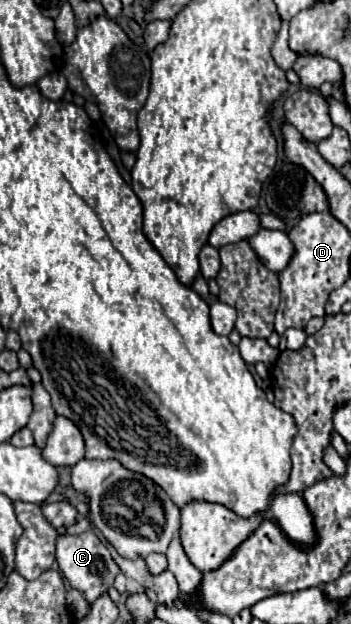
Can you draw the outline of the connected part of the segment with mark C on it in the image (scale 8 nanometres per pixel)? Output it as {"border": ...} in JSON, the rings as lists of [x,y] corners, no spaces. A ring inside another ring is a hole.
{"border":[[[87,530],[83,534],[59,534],[55,546],[57,546],[55,558],[59,562],[63,576],[69,580],[69,584],[73,588],[81,590],[89,602],[93,602],[99,594],[103,594],[105,590],[109,590],[113,586],[113,578],[119,574],[119,568],[113,562],[105,544],[91,530]]]}

